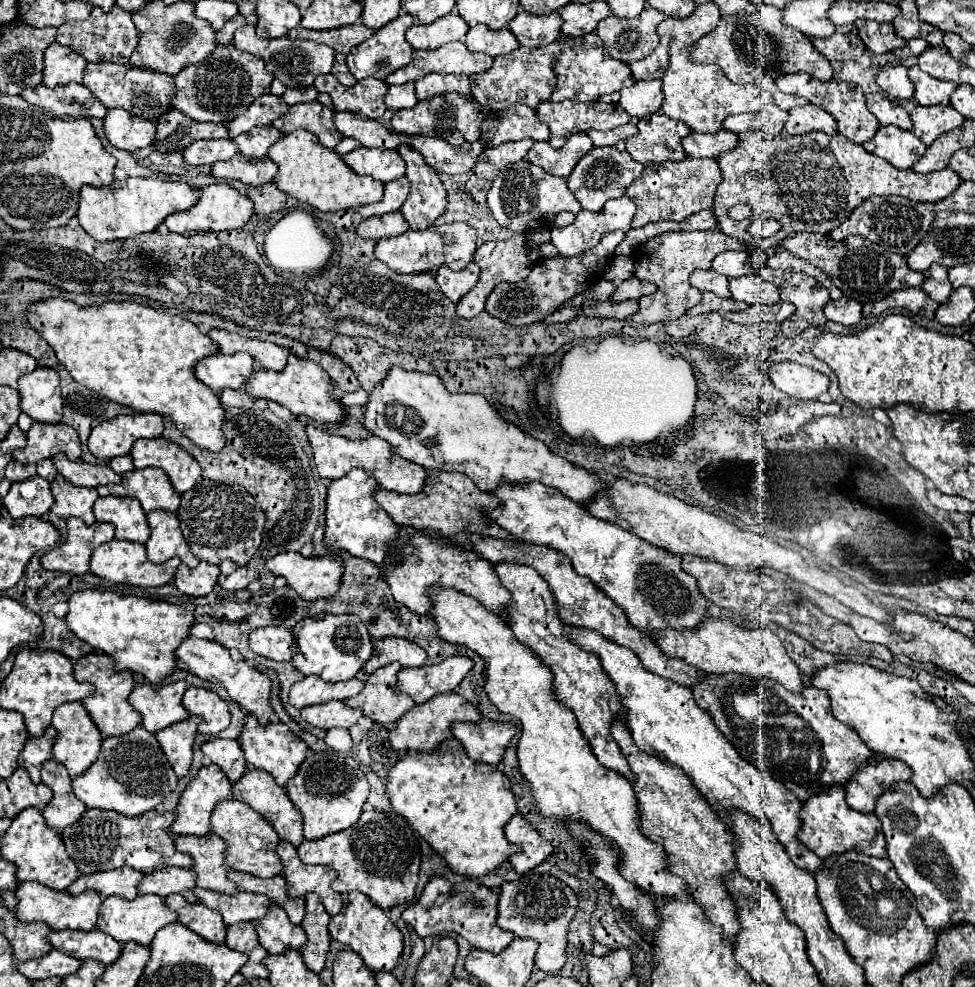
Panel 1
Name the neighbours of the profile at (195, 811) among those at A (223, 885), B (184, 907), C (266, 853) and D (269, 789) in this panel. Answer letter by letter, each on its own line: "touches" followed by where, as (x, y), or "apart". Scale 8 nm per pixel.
A: touches (192, 834)
B: apart
C: touches (213, 810)
D: touches (231, 790)

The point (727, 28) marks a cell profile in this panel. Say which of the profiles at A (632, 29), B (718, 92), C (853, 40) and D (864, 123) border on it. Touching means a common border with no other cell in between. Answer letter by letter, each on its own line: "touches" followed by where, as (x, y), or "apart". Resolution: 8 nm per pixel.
A: apart
B: touches (708, 62)
C: touches (818, 50)
D: touches (807, 74)

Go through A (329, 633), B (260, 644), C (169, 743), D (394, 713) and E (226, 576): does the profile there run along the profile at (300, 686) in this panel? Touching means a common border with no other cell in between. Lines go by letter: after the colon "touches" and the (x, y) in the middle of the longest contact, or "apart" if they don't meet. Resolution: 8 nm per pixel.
A: touches (329, 681)
B: apart
C: apart
D: touches (356, 694)
E: apart

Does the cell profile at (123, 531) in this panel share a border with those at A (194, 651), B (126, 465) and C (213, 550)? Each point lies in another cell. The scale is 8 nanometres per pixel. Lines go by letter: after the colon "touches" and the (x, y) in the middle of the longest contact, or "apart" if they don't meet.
A: apart
B: apart
C: apart

